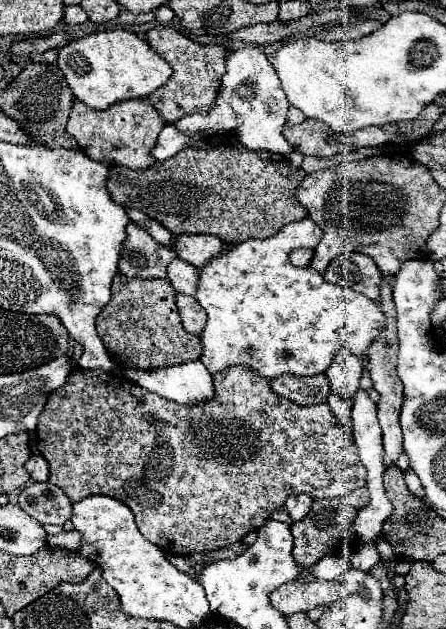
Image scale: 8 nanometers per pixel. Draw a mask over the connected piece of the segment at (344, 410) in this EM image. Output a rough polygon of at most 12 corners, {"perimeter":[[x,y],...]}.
{"perimeter":[[331,392],[327,404],[349,428],[352,400],[341,400]]}

